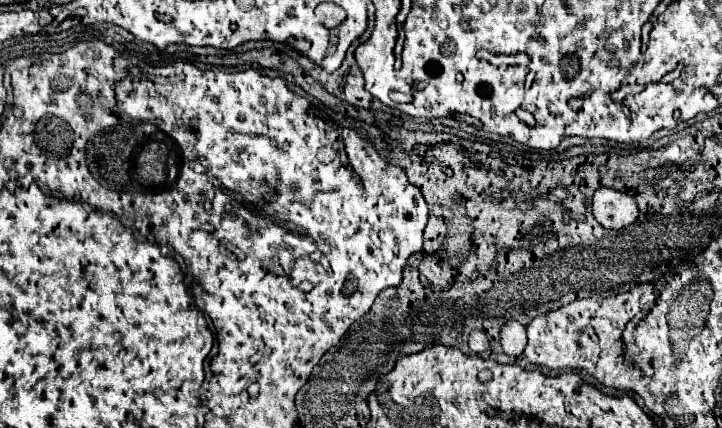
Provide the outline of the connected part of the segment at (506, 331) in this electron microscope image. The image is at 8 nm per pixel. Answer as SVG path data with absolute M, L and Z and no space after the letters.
M509 321L503 325L501 329L501 345L503 345L503 351L509 355L509 357L519 357L525 349L525 341L527 341L527 335L525 335L525 327L517 321Z

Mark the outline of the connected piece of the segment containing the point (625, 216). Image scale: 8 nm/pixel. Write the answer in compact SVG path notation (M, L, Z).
M601 187L593 195L593 217L605 229L623 229L637 221L639 205L637 201L611 187Z

